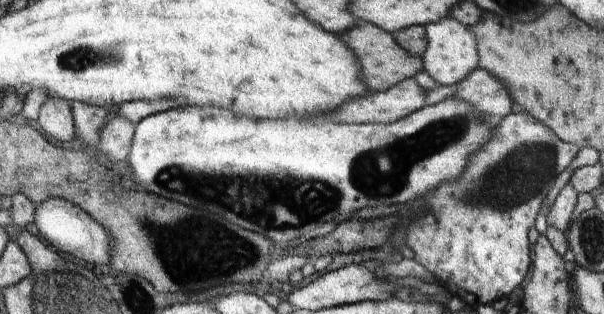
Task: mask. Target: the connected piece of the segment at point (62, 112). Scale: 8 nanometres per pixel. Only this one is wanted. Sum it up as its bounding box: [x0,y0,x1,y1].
[37,96,78,142]

